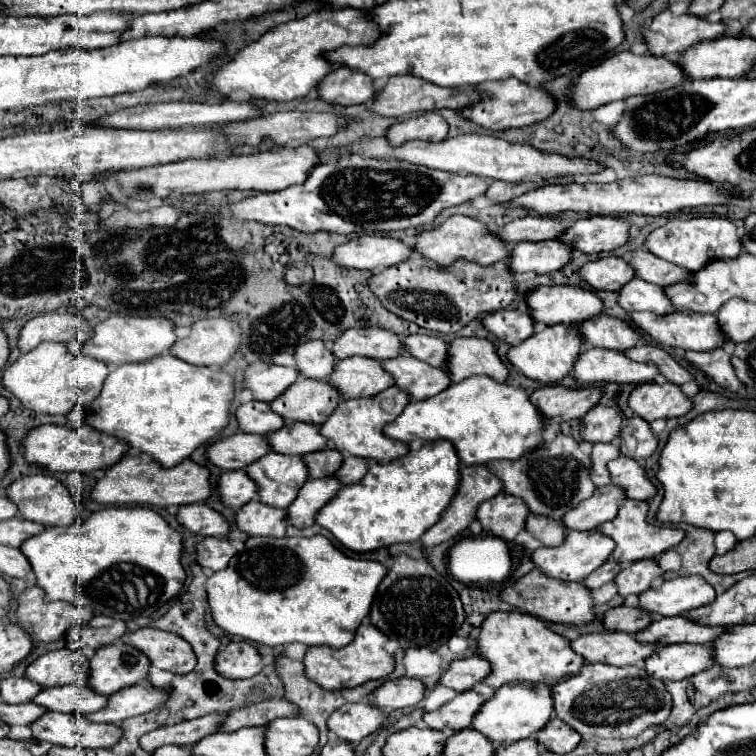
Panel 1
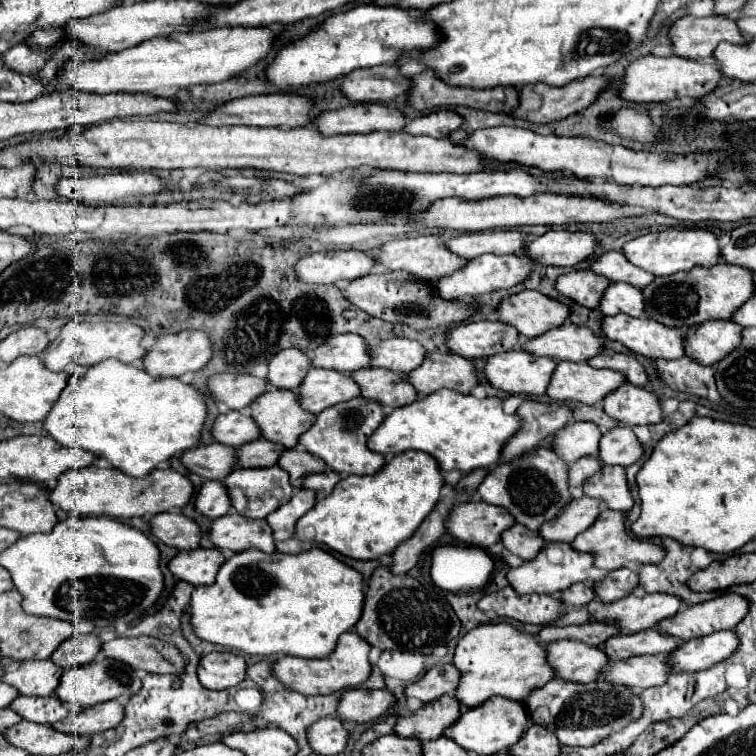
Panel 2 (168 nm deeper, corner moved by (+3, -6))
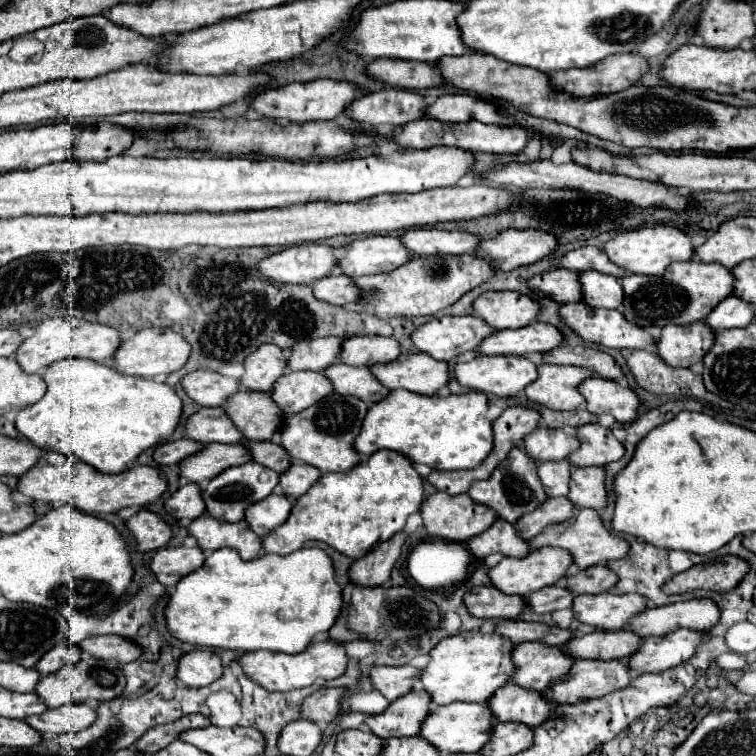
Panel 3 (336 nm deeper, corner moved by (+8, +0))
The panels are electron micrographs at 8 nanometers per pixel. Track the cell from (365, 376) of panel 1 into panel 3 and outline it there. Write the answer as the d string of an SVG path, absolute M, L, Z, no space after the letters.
M285 372L271 390L271 400L283 414L297 414L325 398L333 388L321 372Z

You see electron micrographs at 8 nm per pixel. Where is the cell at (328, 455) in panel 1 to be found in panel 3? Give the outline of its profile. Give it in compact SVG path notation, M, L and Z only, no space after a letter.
M243 440L245 448L251 452L253 460L259 462L261 466L267 466L279 474L283 474L289 468L289 456L285 450L281 450L279 444L275 442L253 442L253 440Z

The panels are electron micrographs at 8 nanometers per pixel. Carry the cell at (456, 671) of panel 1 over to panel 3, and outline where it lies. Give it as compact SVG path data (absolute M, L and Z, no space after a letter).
M373 666L369 672L373 690L381 692L389 702L397 700L405 690L411 690L419 678L419 670L413 666Z

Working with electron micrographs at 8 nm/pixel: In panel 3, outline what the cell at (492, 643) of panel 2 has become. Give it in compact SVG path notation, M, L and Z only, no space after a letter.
M461 632L455 636L447 636L429 652L431 660L425 668L421 668L419 686L423 686L423 690L431 696L431 702L435 704L451 704L451 702L485 704L489 700L489 694L493 694L497 686L503 686L513 674L511 662L513 648L515 646L499 634Z

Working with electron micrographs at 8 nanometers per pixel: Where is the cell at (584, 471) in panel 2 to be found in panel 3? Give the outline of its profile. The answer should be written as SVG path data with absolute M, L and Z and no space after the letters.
M541 462L537 464L537 476L547 496L567 496L569 492L569 462Z

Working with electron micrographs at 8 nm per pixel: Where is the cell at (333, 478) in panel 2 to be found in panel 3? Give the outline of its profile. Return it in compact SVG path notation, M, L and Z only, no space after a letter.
M293 462L289 466L289 470L285 474L279 476L279 486L277 490L281 488L281 494L287 496L291 502L297 500L301 494L305 494L305 490L317 482L317 478L321 476L321 472L313 470L313 466L305 466L305 464L299 464L299 462Z

